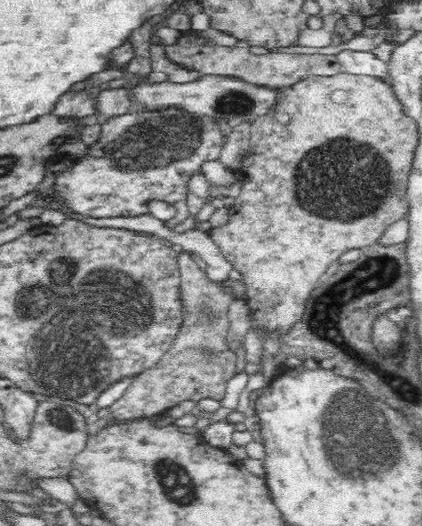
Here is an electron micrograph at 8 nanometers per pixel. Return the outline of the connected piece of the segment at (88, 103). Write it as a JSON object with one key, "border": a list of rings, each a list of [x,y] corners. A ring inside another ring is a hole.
{"border":[[[82,90],[79,92],[66,92],[60,95],[52,107],[50,114],[64,121],[72,121],[88,115],[96,115],[94,108],[94,99],[92,96]]]}

